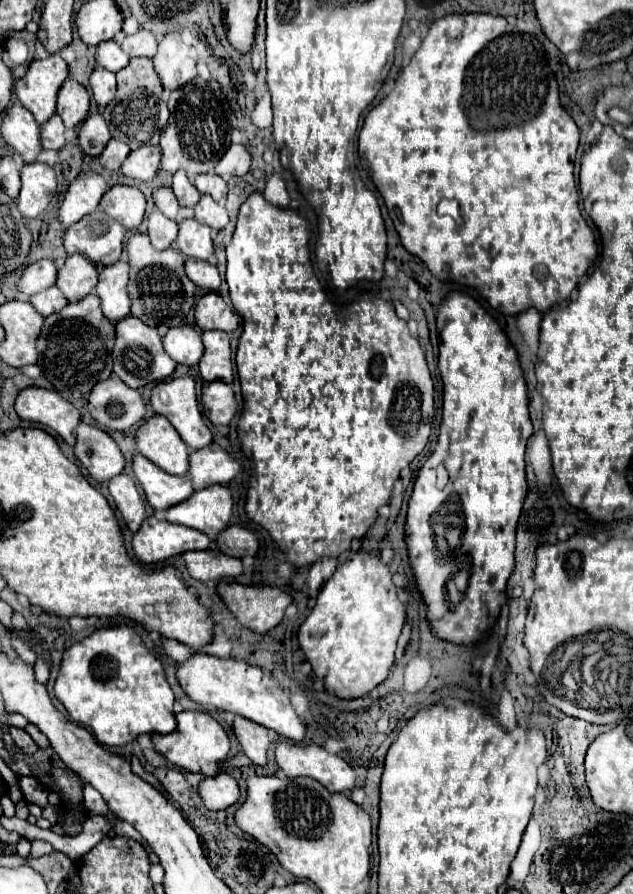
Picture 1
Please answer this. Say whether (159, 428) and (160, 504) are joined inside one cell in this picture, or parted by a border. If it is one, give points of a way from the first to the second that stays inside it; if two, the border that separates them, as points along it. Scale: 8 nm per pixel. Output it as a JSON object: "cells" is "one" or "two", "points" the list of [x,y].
{"cells":"two","points":[[138,454],[155,463],[157,467],[166,471],[169,475],[183,476],[189,474]]}

